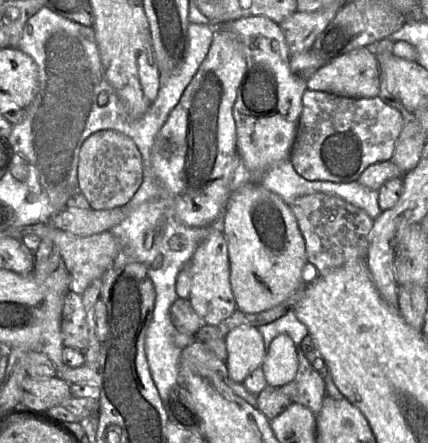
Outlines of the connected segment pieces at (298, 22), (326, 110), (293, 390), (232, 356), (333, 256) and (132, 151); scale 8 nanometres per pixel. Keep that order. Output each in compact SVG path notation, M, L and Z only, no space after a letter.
M336 1L315 12L296 11L280 23L290 55L311 50L317 37L326 29L342 5L342 1Z
M307 88L289 160L308 180L352 182L370 165L392 159L402 129L400 112L379 96L351 98Z
M298 348L296 375L291 382L281 386L281 389L293 402L305 406L316 416L326 396L325 383Z
M242 325L228 332L225 342L227 377L243 384L245 378L264 361L266 347L263 337L256 327Z
M324 193L300 196L290 204L290 207L305 240L307 261L316 268L320 276L340 268L350 259L359 257L366 259L369 234L374 223L374 219L366 211L348 203L338 196Z
M100 130L82 144L77 169L78 190L93 210L126 205L142 182L141 153L131 138L115 130Z

